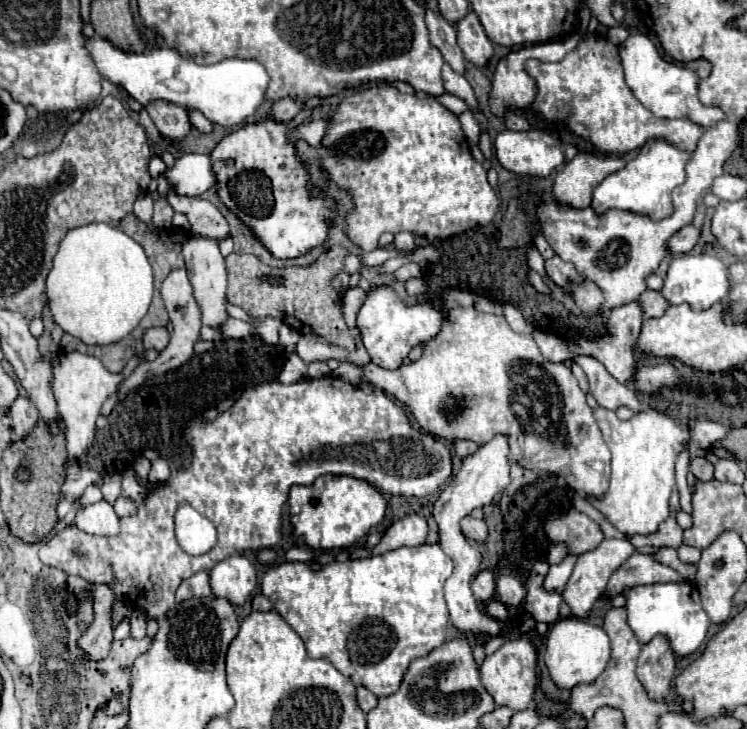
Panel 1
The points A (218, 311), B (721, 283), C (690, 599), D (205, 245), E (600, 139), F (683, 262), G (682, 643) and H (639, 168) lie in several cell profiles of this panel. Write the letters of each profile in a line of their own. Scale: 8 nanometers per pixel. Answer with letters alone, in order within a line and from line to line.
A D
B F
C G
E
H

